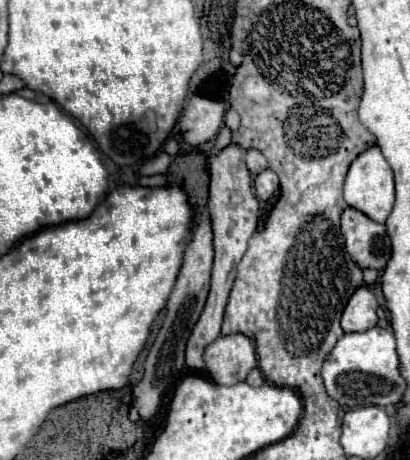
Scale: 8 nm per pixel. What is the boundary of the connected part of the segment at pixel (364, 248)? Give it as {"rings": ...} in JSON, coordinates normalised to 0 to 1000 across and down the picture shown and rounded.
{"rings":[[[844,450],[834,463],[844,546],[878,585],[937,585],[956,554],[941,489],[912,485],[888,463]]]}

